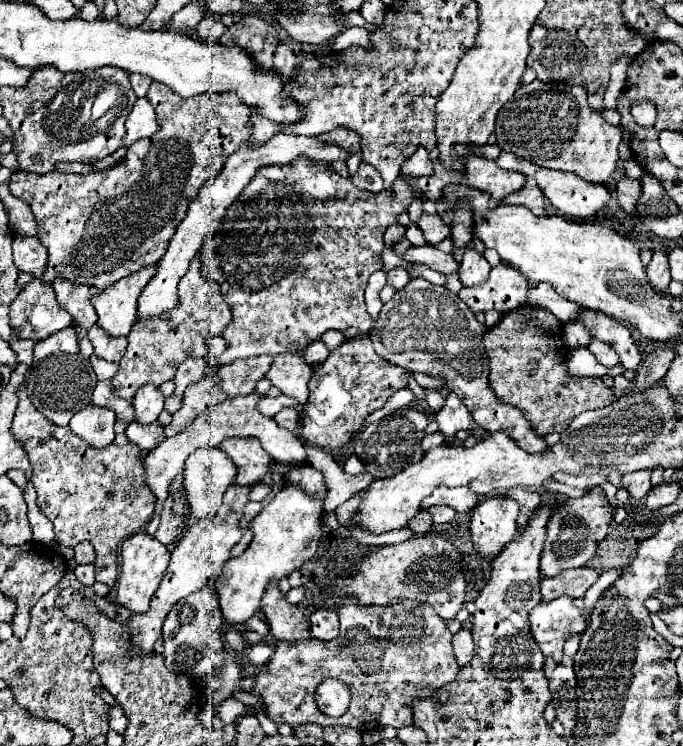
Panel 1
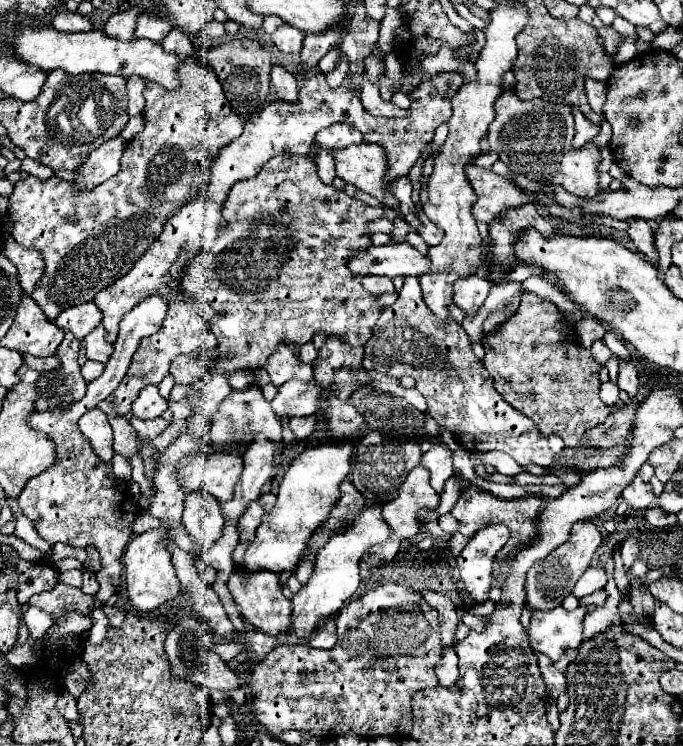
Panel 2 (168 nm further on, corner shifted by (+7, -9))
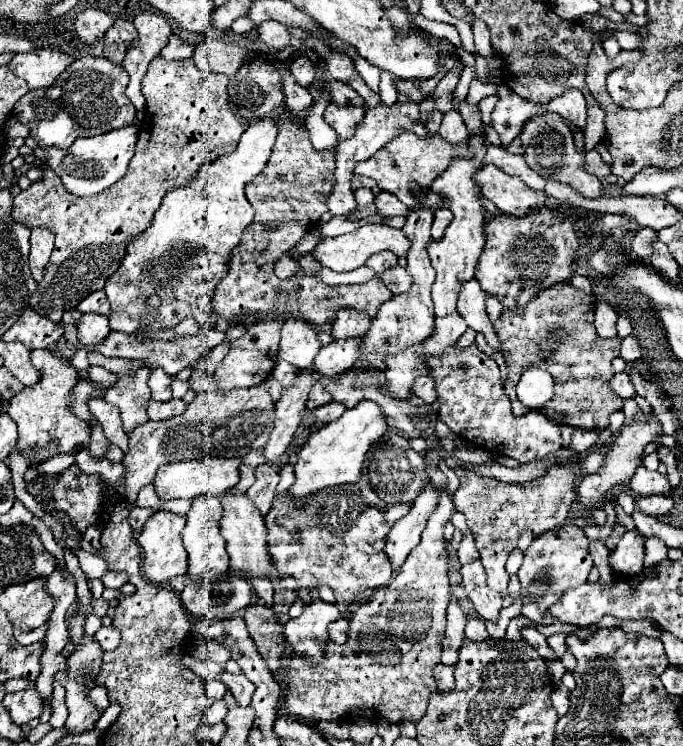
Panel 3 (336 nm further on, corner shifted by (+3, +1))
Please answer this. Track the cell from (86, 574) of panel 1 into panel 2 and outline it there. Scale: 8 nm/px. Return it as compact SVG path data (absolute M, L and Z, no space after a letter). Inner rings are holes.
M85 570L85 572L83 572L83 586L81 586L81 592L83 592L83 594L89 594L89 596L95 596L97 590L99 590L99 584L97 584L95 576Z

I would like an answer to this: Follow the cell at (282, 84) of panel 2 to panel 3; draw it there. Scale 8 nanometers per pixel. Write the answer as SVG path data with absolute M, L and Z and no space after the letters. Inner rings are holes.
M293 76L285 78L283 84L283 92L285 92L285 106L293 112L303 112L313 104L313 98L309 94L307 88L301 88L299 84L295 84Z

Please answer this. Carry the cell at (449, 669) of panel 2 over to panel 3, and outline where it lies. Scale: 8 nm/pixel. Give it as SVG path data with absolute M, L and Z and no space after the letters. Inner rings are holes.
M439 664L437 668L433 668L433 676L437 680L437 692L439 694L447 694L455 688L455 678L453 678L453 670L455 668L447 668L445 664Z

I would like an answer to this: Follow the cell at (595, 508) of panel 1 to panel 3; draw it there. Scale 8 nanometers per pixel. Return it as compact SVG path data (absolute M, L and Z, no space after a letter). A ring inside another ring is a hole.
M565 524L553 532L547 532L531 542L531 546L525 550L525 560L517 572L521 582L521 614L533 620L535 624L553 624L553 614L549 608L561 598L561 594L567 588L579 586L587 582L589 570L593 566L593 558L589 556L589 540L583 534L581 528L573 524Z

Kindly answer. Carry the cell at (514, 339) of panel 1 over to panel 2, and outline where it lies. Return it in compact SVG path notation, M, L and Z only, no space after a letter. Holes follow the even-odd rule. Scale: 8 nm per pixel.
M525 292L521 296L519 310L511 318L507 318L495 332L487 334L481 344L485 348L483 364L493 378L495 390L507 404L529 416L543 436L557 434L565 442L565 446L577 446L589 428L603 424L605 418L611 414L611 408L605 406L599 398L601 366L593 360L589 350L579 346L575 330L565 322L559 308L551 300Z

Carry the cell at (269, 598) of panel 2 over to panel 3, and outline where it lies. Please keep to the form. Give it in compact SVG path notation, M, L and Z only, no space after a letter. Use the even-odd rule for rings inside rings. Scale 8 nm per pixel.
M227 490L221 498L221 506L223 506L223 516L219 520L221 524L221 536L227 542L229 548L229 556L231 556L231 570L245 574L251 572L257 578L269 578L269 580L277 580L277 572L273 570L273 564L269 560L269 552L267 552L267 530L265 530L265 522L261 512L257 510L257 506L247 498L247 494L235 494L233 490Z

